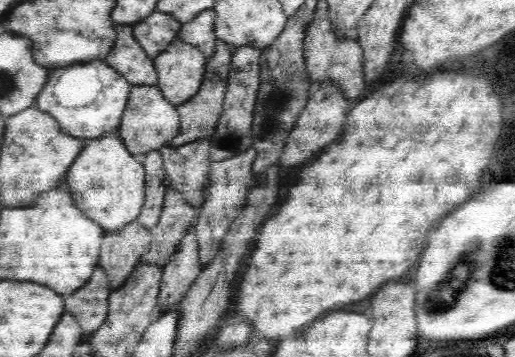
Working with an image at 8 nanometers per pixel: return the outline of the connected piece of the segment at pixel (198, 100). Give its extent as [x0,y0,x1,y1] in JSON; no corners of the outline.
[169,39,234,147]

